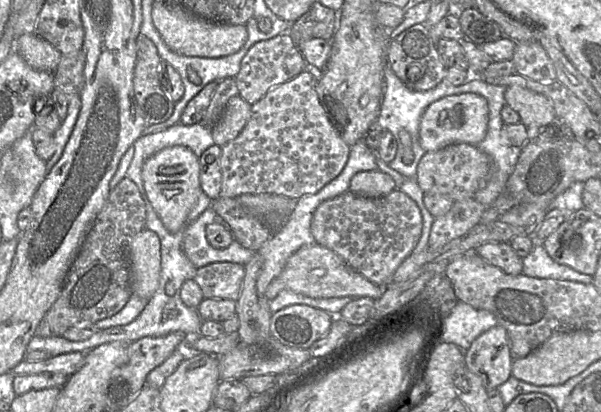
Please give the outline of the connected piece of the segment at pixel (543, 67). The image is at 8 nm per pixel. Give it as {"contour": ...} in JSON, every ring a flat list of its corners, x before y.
{"contour":[[538,41,516,43,511,60,518,74,541,83,551,83,556,80,553,63]]}

